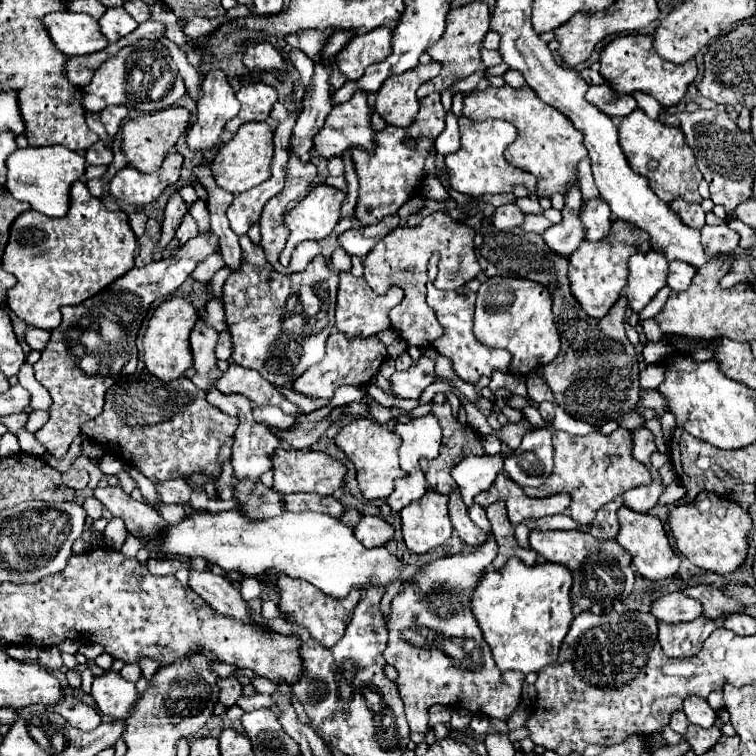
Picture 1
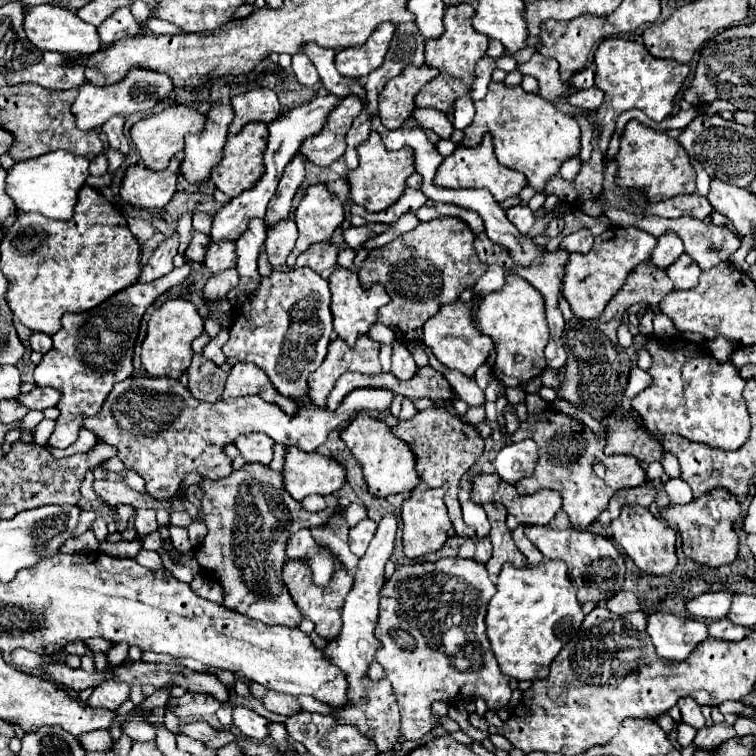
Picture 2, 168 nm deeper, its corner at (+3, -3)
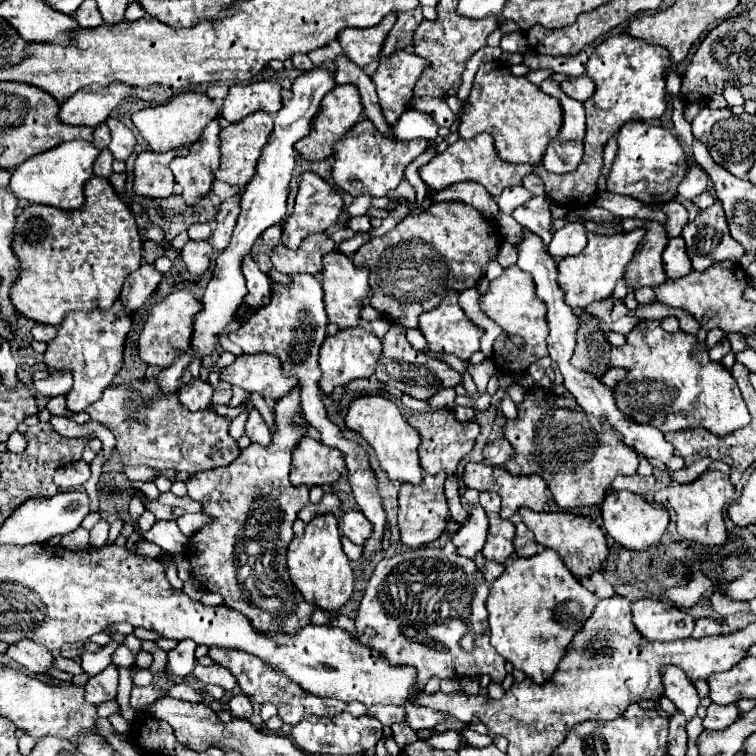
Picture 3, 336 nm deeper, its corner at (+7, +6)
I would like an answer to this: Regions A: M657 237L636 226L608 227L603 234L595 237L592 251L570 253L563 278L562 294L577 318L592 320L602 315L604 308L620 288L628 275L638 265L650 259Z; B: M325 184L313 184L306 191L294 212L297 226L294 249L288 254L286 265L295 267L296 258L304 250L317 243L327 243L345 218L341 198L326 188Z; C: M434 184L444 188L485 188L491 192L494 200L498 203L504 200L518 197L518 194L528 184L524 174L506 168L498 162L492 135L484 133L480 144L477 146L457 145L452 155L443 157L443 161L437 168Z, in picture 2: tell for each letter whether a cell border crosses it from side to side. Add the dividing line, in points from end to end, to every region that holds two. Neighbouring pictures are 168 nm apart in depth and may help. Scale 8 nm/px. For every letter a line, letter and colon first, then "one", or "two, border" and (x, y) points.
A: one
B: one
C: one

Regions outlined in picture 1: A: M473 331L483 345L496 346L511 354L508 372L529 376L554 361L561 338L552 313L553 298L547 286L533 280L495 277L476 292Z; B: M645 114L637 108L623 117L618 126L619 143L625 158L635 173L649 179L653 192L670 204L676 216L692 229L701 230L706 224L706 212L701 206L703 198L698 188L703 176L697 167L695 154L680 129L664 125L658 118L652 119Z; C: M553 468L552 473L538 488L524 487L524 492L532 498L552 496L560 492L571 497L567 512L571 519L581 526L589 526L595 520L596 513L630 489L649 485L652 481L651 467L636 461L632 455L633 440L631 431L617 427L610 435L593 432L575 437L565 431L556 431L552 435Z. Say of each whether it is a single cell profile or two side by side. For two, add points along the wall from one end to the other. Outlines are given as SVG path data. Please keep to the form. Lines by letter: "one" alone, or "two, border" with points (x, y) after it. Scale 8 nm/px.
A: one
B: two, border (700, 203), (678, 196), (670, 204)
C: one

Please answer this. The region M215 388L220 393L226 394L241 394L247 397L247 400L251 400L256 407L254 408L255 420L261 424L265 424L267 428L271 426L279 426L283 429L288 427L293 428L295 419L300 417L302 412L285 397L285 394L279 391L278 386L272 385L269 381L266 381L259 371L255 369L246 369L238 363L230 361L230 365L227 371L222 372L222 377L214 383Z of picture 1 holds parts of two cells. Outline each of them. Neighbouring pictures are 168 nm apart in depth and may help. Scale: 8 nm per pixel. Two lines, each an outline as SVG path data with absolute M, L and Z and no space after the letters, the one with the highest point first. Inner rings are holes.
M232 361L214 385L220 393L244 395L256 406L279 407L286 415L293 416L300 412L297 405L291 403L285 394L279 391L278 386L266 381L259 371L246 369Z
M256 406L254 408L255 420L261 424L265 424L267 428L271 426L279 426L283 429L293 428L295 419L300 417L302 412L293 415L286 415L279 407L275 406Z

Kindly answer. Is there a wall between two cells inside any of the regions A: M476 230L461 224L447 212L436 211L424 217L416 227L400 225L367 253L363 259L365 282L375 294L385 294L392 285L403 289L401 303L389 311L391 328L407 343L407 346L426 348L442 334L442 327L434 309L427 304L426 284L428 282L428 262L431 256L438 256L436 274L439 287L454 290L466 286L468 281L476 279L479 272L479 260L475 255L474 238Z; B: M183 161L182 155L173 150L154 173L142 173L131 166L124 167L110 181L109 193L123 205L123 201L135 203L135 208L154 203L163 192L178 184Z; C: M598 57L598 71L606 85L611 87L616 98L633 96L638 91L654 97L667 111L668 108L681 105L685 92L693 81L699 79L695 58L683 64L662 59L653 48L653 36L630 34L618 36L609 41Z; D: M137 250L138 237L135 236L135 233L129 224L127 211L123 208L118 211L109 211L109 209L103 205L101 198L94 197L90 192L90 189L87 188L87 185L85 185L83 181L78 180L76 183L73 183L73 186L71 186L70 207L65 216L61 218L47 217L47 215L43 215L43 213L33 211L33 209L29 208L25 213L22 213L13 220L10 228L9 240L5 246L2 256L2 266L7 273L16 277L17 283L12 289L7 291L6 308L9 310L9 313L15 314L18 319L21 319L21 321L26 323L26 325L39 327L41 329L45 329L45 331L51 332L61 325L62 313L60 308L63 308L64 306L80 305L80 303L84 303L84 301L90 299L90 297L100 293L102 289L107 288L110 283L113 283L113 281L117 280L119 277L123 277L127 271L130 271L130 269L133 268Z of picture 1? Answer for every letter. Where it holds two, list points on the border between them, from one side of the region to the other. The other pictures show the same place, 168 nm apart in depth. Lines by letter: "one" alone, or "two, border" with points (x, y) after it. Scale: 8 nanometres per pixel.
A: one
B: one
C: one
D: one

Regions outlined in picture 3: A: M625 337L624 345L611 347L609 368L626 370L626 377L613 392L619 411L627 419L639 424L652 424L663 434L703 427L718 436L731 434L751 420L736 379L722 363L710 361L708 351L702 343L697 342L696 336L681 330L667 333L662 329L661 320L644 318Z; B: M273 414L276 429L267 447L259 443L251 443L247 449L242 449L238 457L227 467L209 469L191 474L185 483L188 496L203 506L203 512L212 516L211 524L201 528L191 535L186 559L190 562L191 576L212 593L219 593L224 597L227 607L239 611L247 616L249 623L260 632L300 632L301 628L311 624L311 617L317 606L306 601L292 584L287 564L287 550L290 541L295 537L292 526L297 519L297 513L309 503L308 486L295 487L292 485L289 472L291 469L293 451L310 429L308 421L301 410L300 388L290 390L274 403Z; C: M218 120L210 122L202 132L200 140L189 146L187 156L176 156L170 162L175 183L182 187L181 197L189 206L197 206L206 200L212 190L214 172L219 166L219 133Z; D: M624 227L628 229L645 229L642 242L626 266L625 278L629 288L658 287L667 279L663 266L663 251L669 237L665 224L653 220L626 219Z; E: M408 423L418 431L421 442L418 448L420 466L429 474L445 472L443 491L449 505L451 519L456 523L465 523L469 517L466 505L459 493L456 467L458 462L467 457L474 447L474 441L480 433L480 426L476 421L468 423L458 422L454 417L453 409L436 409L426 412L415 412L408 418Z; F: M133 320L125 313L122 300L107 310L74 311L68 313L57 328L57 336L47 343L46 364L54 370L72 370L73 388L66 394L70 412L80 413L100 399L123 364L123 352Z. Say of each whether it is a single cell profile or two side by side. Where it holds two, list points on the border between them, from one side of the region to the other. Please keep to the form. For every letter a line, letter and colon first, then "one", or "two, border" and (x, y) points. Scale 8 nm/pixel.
A: one
B: one
C: one
D: one
E: one
F: one

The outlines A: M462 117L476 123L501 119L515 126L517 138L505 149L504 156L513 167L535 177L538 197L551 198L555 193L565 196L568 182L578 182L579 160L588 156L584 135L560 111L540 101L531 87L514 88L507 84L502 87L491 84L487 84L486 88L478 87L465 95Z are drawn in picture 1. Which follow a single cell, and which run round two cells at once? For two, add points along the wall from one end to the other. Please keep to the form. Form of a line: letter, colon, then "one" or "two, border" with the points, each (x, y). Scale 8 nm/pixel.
A: one

